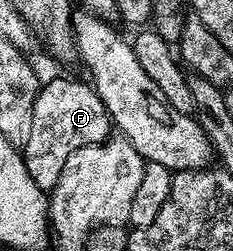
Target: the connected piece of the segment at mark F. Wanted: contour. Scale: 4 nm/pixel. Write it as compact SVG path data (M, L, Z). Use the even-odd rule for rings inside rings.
M51 79L47 83L46 80L40 86L39 96L33 101L29 137L21 144L25 169L29 169L29 177L33 177L33 185L37 185L45 193L50 193L57 185L57 177L61 177L61 169L65 169L65 161L69 161L69 153L77 153L77 149L90 143L103 143L112 131L111 115L90 82L83 80L82 83L79 79Z

